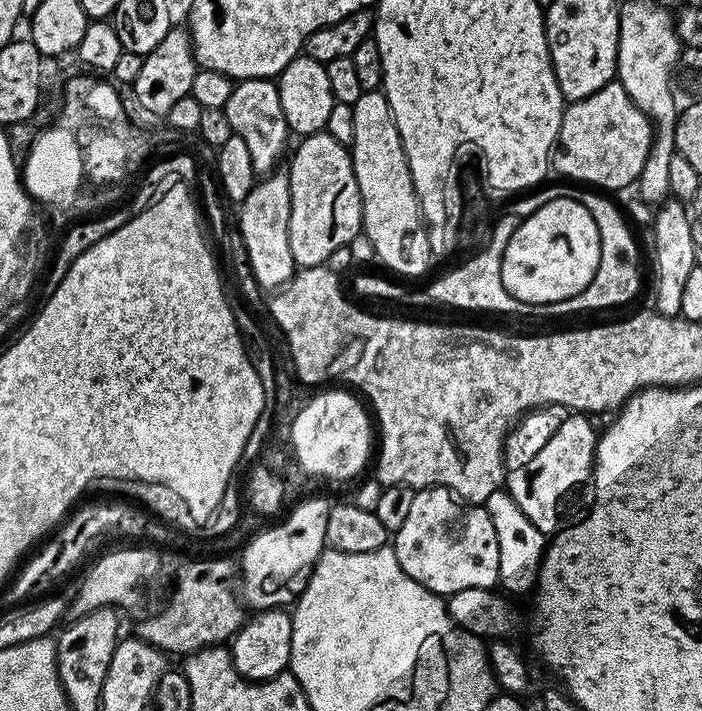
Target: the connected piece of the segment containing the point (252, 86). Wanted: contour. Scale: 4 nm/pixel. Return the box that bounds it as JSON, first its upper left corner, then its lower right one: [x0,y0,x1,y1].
[223,78,290,177]

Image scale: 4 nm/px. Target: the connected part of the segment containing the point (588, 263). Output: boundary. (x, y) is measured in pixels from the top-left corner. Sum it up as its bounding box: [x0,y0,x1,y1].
[500,194,596,304]

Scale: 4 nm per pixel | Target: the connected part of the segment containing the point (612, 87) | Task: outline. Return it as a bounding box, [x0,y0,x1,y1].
[554,82,654,188]

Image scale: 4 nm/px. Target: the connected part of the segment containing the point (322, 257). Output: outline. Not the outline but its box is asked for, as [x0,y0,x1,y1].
[286,130,364,269]

